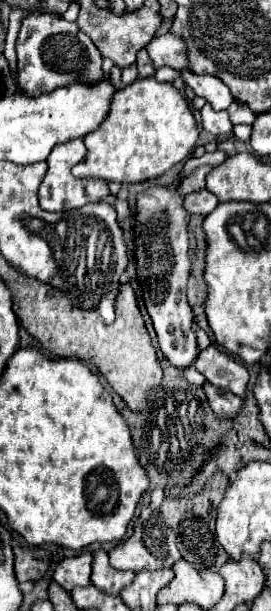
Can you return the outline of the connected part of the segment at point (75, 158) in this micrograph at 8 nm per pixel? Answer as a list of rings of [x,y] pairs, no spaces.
[[[74,138],[68,140],[64,144],[58,144],[50,156],[48,156],[48,172],[42,180],[38,198],[40,198],[40,208],[46,212],[66,212],[66,210],[74,210],[74,208],[82,208],[86,204],[94,204],[94,202],[102,202],[108,198],[108,184],[104,180],[98,178],[82,178],[76,180],[70,170],[76,162],[80,162],[86,156],[86,148],[84,148],[84,140],[82,138]]]

